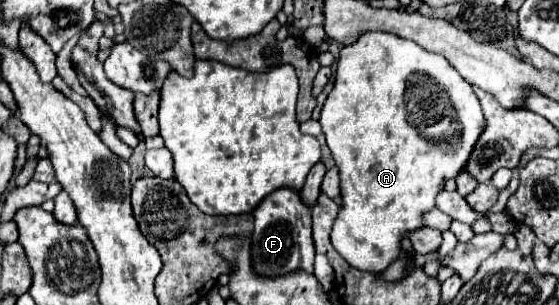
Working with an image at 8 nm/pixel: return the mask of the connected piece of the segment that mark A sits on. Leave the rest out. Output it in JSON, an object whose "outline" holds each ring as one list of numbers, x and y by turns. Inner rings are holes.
{"outline":[[363,32,353,44,341,48,333,90,327,96,319,118,341,176,343,208,331,232,335,250,357,270,383,272,389,262,399,256,401,236,423,226,421,214,435,206,437,190,465,166,465,158,469,158,469,150,473,150,473,142,477,142,477,134,481,134,485,126,483,120,471,84,439,54,427,52,415,42,385,32],[405,118,457,118,461,130,457,132,457,138,433,142]]}

